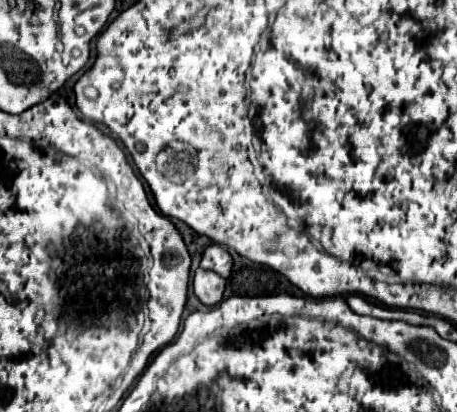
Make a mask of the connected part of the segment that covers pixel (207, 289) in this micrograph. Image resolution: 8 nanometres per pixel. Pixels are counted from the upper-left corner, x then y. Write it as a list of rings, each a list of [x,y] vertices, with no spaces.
[[[197,269],[195,279],[193,279],[193,291],[201,303],[217,305],[223,299],[225,283],[227,281],[221,275],[207,269]]]

